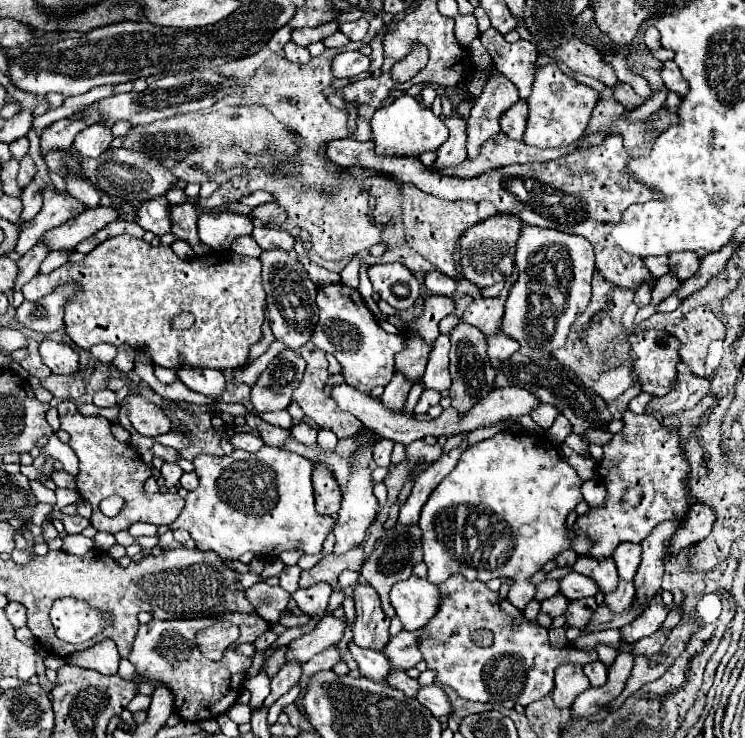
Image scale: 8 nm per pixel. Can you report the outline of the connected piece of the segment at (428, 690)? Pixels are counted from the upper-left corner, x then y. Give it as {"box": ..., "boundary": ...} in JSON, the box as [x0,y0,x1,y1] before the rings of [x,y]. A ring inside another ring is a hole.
{"box":[416,685,450,717],"boundary":[[[422,685],[416,697],[424,707],[428,707],[432,711],[434,717],[448,717],[450,715],[450,701],[438,685]]]}

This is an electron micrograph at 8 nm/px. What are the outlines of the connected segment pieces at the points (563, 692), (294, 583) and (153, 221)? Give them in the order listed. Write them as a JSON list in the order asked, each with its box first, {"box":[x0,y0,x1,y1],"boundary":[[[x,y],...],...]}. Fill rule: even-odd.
[{"box":[554,665,590,709],"boundary":[[[560,665],[556,669],[556,679],[554,679],[554,703],[558,709],[564,709],[564,707],[572,707],[574,699],[586,691],[590,687],[588,683],[588,677],[584,675],[582,667],[580,665]]]},{"box":[278,565,300,593],"boundary":[[[292,565],[292,567],[284,567],[284,571],[278,575],[278,581],[280,581],[280,587],[288,593],[294,593],[298,589],[298,579],[300,579],[300,567],[298,565]]]},{"box":[136,195,170,235],"boundary":[[[164,195],[156,197],[156,199],[148,199],[140,205],[138,213],[136,213],[136,223],[146,229],[152,231],[154,235],[164,235],[170,233],[170,203],[168,199],[164,199]]]}]

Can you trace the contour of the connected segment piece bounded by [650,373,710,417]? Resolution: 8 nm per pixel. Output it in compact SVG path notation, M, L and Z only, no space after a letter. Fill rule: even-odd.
M692 373L676 377L676 387L662 397L654 397L650 407L660 415L676 415L684 409L694 407L706 393L710 393L710 381L704 377L696 377Z

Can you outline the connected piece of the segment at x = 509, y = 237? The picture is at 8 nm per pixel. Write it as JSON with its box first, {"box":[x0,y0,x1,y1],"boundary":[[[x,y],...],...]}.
{"box":[460,213,520,287],"boundary":[[[498,213],[486,221],[476,223],[460,237],[460,263],[462,275],[476,287],[490,287],[498,281],[506,281],[514,269],[516,239],[520,237],[520,219]]]}

